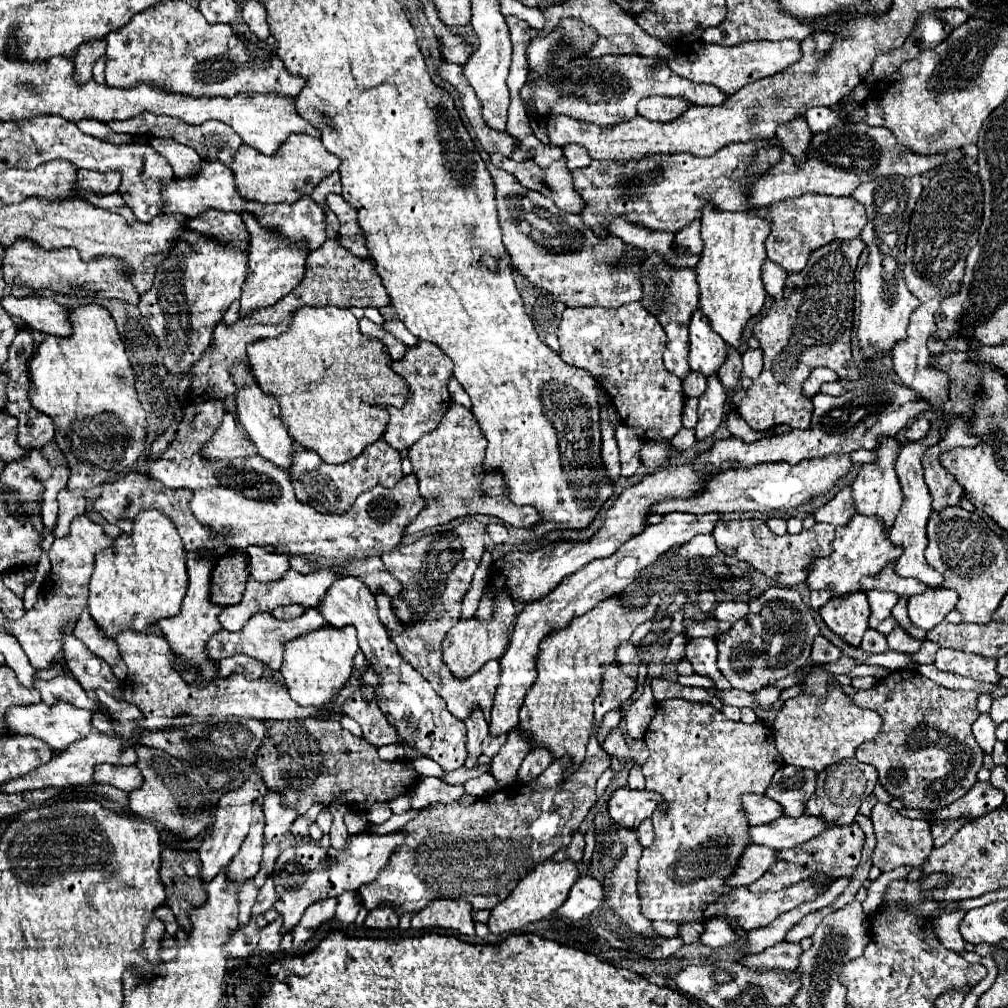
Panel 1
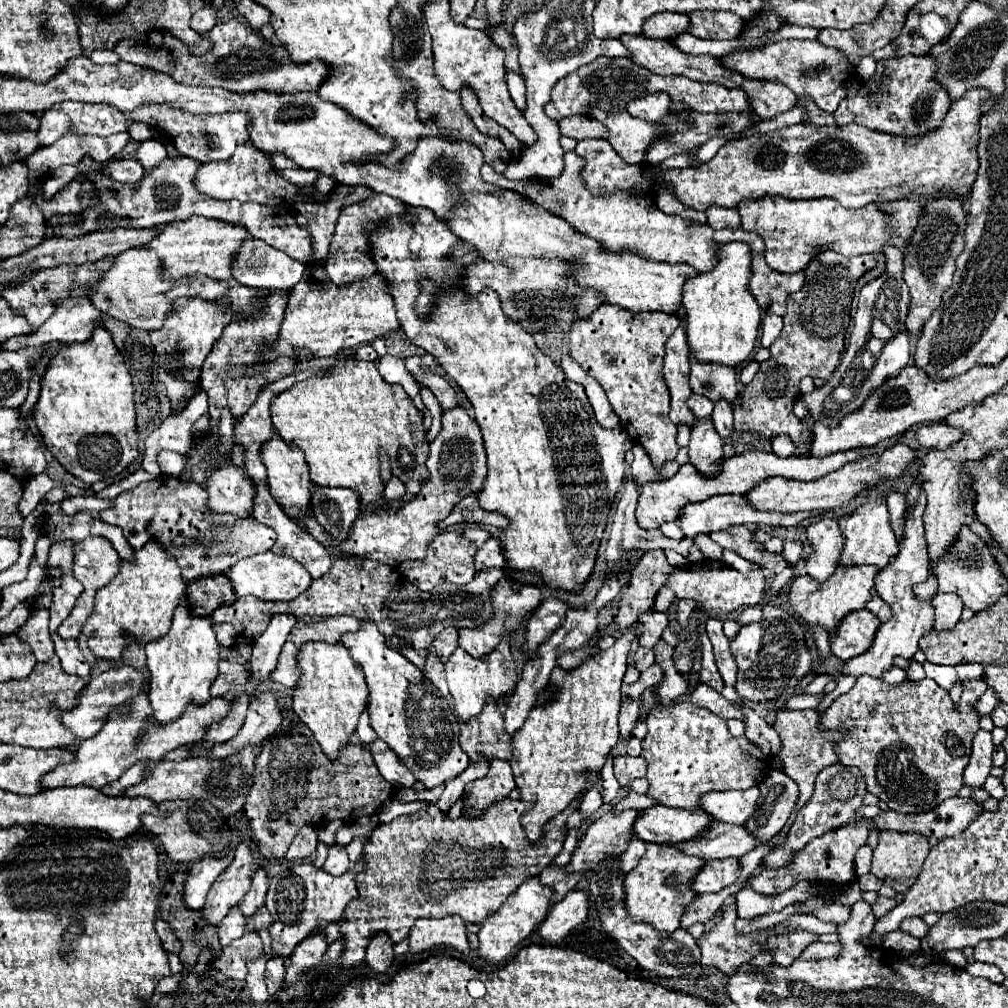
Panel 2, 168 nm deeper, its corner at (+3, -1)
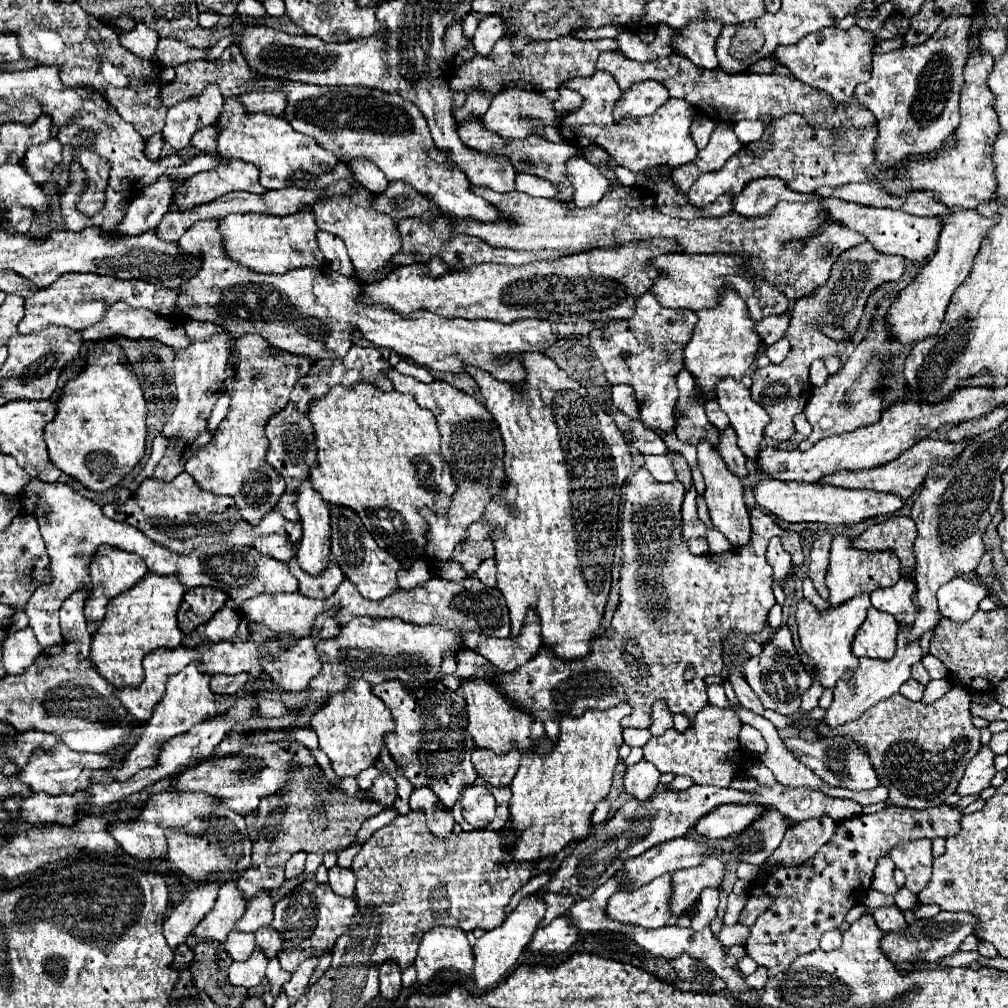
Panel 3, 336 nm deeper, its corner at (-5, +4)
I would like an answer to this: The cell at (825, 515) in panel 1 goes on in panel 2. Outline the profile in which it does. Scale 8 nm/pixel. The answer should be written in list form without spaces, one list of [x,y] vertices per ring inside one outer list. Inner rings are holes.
[[[819,519],[807,527],[807,543],[811,545],[811,555],[805,559],[807,575],[819,585],[825,583],[835,573],[835,553],[843,545],[839,537],[839,525],[835,519]]]

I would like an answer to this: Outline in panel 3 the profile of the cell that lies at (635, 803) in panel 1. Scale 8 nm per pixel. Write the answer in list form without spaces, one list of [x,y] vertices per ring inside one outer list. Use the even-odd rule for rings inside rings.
[[[725,804],[715,808],[711,814],[703,816],[693,828],[695,834],[707,838],[727,838],[731,834],[743,832],[753,820],[763,812],[759,804]]]

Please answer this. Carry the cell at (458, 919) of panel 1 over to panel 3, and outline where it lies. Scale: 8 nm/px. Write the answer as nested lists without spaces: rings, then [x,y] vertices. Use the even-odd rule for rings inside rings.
[[[437,926],[431,932],[423,934],[419,952],[415,958],[417,980],[427,984],[431,982],[441,968],[457,970],[461,976],[471,974],[473,952],[467,940],[467,934],[461,928]]]

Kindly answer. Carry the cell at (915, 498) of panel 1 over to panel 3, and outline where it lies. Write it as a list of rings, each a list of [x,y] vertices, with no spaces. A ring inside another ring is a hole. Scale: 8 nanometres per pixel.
[[[899,626],[897,652],[891,660],[875,660],[875,658],[865,658],[863,656],[863,658],[859,658],[859,668],[855,668],[855,688],[847,686],[847,692],[839,692],[839,684],[835,686],[833,704],[829,706],[829,710],[823,718],[831,728],[859,718],[859,714],[863,714],[869,706],[877,704],[879,700],[885,700],[885,698],[893,696],[895,692],[899,692],[899,686],[905,680],[911,678],[911,666],[915,662],[921,662],[923,652],[921,652],[919,640],[915,640],[915,644],[907,644],[907,630],[911,630],[911,628],[909,626]]]

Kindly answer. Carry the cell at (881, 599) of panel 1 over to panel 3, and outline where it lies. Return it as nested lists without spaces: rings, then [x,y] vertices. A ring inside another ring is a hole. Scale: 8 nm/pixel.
[[[901,578],[891,588],[879,588],[879,592],[873,592],[871,604],[873,604],[873,608],[877,608],[881,612],[893,614],[893,618],[899,624],[913,624],[915,612],[917,612],[917,608],[911,602],[913,590],[915,590],[915,584]]]

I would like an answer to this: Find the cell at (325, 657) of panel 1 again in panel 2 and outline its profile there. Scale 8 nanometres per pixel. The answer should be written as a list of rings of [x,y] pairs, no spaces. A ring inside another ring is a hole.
[[[305,643],[297,659],[303,675],[299,677],[299,689],[293,691],[293,711],[313,731],[313,737],[321,745],[323,753],[335,761],[339,759],[343,747],[351,741],[359,715],[369,703],[369,689],[363,671],[359,671],[359,665],[351,661],[341,643]]]

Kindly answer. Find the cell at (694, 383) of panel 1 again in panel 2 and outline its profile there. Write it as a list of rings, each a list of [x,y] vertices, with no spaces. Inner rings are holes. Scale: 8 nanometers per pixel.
[[[693,393],[693,397],[687,401],[689,409],[699,417],[699,419],[709,419],[713,413],[713,403],[707,401],[707,397],[699,397]]]

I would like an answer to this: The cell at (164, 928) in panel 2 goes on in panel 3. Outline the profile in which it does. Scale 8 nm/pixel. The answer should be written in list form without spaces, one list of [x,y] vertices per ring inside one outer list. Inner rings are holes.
[[[181,944],[179,950],[175,950],[175,966],[177,968],[185,968],[189,962],[193,960],[193,950],[187,944]]]

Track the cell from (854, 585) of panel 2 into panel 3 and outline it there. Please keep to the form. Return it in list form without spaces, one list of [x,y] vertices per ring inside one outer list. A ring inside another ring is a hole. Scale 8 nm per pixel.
[[[859,594],[851,600],[847,600],[847,604],[839,604],[839,608],[829,604],[825,610],[819,610],[805,598],[801,598],[797,602],[795,616],[797,616],[797,624],[799,624],[799,638],[801,638],[803,650],[809,654],[815,670],[821,672],[819,682],[823,688],[835,688],[835,682],[839,678],[845,678],[849,684],[853,682],[853,676],[847,674],[847,672],[853,672],[857,666],[857,658],[851,652],[851,640],[853,640],[855,632],[859,630],[859,626],[863,624],[869,608],[871,608],[869,594]]]

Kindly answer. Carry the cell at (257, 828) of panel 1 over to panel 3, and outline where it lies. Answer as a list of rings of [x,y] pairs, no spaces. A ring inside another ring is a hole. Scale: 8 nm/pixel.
[[[237,880],[221,882],[217,902],[213,910],[197,924],[195,936],[201,940],[217,940],[225,942],[227,934],[235,928],[235,922],[243,916],[247,906],[247,900],[243,900],[243,894],[237,890]]]

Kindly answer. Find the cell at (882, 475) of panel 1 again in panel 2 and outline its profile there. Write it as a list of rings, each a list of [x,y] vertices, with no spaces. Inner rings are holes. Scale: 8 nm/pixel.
[[[869,497],[869,501],[859,507],[853,515],[839,519],[839,527],[843,533],[843,549],[837,559],[837,567],[849,565],[875,565],[877,569],[885,569],[889,561],[899,553],[899,545],[895,541],[893,529],[889,525],[887,503],[881,497]]]

